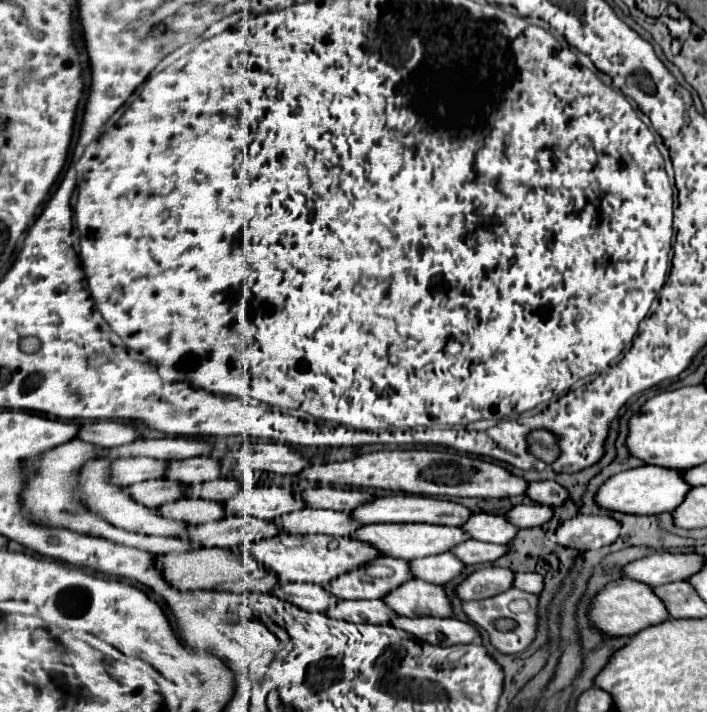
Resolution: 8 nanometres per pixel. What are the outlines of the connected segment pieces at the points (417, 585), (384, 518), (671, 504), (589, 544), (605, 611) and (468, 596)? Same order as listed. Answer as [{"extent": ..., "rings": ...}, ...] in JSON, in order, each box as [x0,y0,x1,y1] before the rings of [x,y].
[{"extent":[386,580,452,616],"rings":[[[410,580],[398,586],[398,590],[392,590],[386,594],[386,600],[390,610],[394,610],[398,616],[452,616],[450,608],[450,596],[442,586],[428,584],[422,580]]]},{"extent":[350,494,472,526],"rings":[[[390,494],[390,496],[378,496],[366,506],[358,506],[350,512],[350,516],[356,522],[364,524],[442,524],[442,526],[460,526],[462,522],[468,520],[472,512],[464,508],[462,504],[442,500],[442,498],[432,498],[432,496],[412,496],[412,494]]]},{"extent":[594,466,690,516],"rings":[[[640,466],[634,470],[624,470],[612,478],[608,478],[596,492],[594,502],[602,510],[610,512],[624,512],[624,514],[636,514],[636,516],[652,516],[652,514],[662,514],[662,512],[672,512],[690,486],[682,480],[680,470],[668,470],[660,466]]]},{"extent":[554,516,620,552],"rings":[[[574,516],[554,532],[554,544],[578,552],[610,546],[620,534],[620,524],[610,516]]]},{"extent":[588,580,666,638],"rings":[[[612,580],[590,600],[588,618],[594,624],[594,628],[604,636],[622,638],[622,636],[632,636],[648,626],[666,620],[666,608],[660,602],[660,598],[654,596],[650,586],[640,582],[630,582],[630,580]]]},{"extent":[454,566,512,600],"rings":[[[484,566],[470,576],[466,576],[456,588],[454,598],[458,600],[480,600],[500,594],[502,590],[512,588],[512,570],[496,568],[496,566]]]}]

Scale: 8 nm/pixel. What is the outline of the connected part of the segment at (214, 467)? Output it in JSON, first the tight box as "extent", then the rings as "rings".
{"extent":[166,456,222,484],"rings":[[[198,456],[198,458],[186,458],[186,460],[174,460],[170,462],[170,474],[166,478],[182,484],[198,484],[216,480],[222,476],[220,462],[210,456]]]}

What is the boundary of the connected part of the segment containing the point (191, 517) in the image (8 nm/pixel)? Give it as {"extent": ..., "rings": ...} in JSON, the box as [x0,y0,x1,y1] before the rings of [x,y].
{"extent":[156,498,226,524],"rings":[[[180,498],[178,502],[168,502],[166,506],[156,510],[158,514],[166,514],[166,518],[178,518],[180,522],[190,522],[190,524],[212,522],[226,516],[224,506],[220,502],[192,500],[192,498]]]}

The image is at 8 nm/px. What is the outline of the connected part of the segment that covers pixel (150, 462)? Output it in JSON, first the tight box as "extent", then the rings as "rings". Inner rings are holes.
{"extent":[114,458,168,486],"rings":[[[120,458],[114,460],[114,482],[130,486],[150,478],[162,478],[168,462],[156,458]]]}

